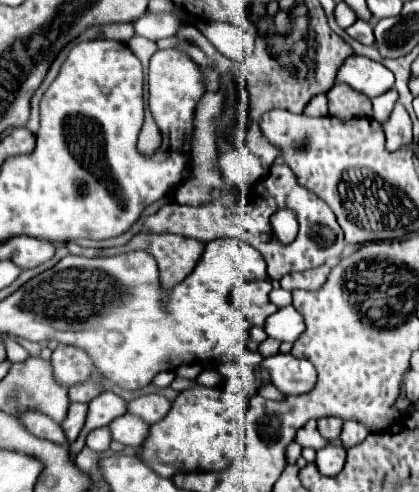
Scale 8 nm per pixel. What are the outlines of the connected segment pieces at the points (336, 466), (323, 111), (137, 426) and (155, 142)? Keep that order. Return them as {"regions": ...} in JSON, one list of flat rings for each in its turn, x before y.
{"regions":[[[326,445,322,449,316,451,316,469,322,473,322,475,338,475,344,467,344,461,346,461,346,451,342,447,336,447,336,445]],[[320,94,313,97,305,107,303,114,309,117,321,117,328,115,326,94]],[[128,413,114,419,108,427,110,427,110,435,114,441,122,445,130,445,130,447,138,447,148,435,148,425,142,419,128,415]],[[146,109,144,127,142,127,140,137,138,137,138,151,140,151,140,153,150,155,150,153,154,153,154,151,160,147,160,143,162,143,162,133,160,133,160,129,158,129,156,121,152,119,150,111]]]}

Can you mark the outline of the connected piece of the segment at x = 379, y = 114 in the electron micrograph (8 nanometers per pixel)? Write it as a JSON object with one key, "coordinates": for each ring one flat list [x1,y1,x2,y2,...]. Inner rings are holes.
{"coordinates":[[392,89,392,91,388,91,388,93,384,93,384,95,376,97,376,99,372,99,372,107,374,107,374,115,372,117,376,121,384,123,384,119,388,119,388,115,392,113,392,107,394,107,396,99,398,99,396,89]]}

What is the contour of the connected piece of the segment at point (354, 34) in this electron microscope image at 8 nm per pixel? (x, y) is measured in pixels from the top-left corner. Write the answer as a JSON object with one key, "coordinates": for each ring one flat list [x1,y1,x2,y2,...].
{"coordinates":[[356,21,354,25,350,25,348,29,346,29,346,33,352,37,352,39,356,39,356,41,360,41,360,43,364,43,364,45,374,45,374,33,372,33,372,23,366,23,366,21]]}

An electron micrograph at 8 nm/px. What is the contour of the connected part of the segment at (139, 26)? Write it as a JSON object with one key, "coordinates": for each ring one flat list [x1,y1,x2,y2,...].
{"coordinates":[[144,13,138,21,134,21,134,31,140,37,158,41,164,37,172,37,182,23,184,21,168,13]]}

